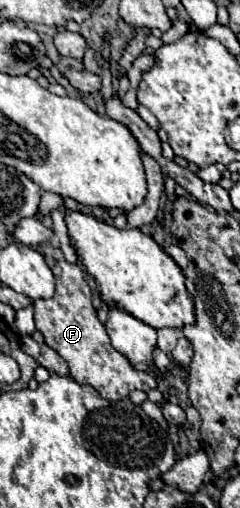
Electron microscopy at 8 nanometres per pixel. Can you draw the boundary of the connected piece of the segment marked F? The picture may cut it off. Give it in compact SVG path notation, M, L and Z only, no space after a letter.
M60 260L52 272L56 278L54 296L50 300L34 302L36 330L40 330L46 344L66 360L70 376L78 384L92 386L106 400L120 400L120 352L110 346L106 328L96 316L96 310L90 302L92 290L86 282L84 270L78 264Z

